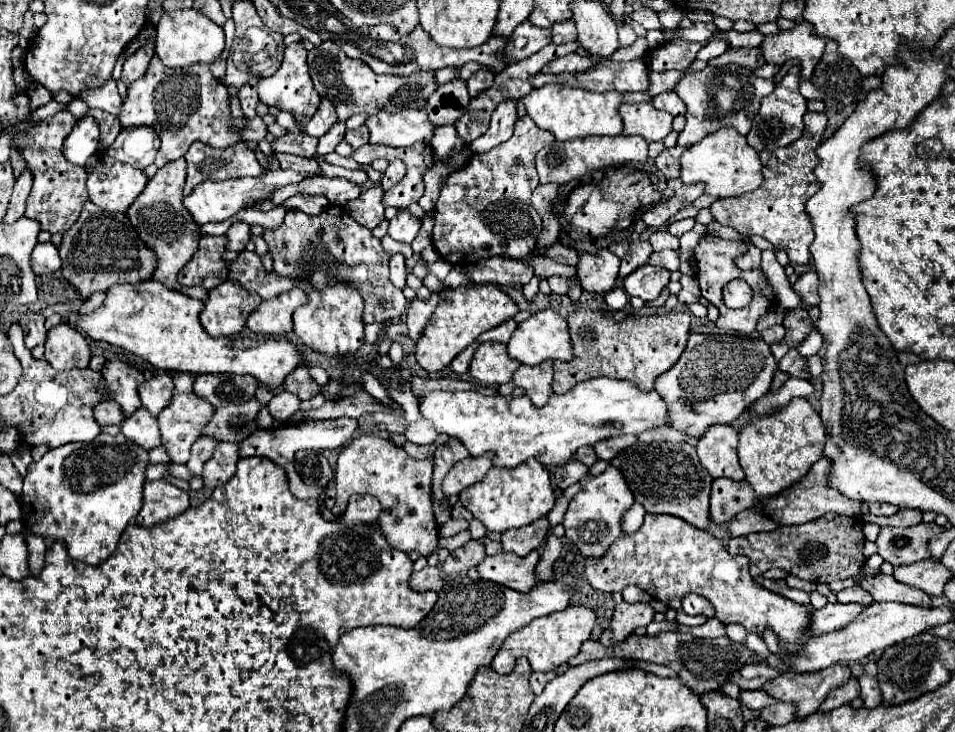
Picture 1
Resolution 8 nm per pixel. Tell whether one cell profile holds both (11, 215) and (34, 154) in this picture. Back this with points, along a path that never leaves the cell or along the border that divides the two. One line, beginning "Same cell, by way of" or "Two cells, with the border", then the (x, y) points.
Two cells, with the border (24, 216), (26, 210), (26, 201), (28, 200), (31, 191), (31, 186), (33, 183), (32, 174), (31, 172), (29, 172), (29, 169), (27, 168)

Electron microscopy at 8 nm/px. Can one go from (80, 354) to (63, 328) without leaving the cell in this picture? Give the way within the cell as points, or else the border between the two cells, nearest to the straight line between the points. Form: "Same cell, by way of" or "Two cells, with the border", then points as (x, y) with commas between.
Same cell, by way of (76, 340)

